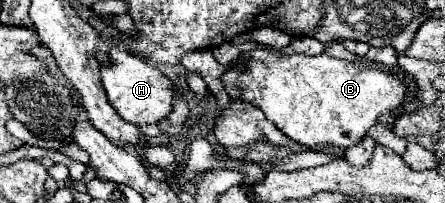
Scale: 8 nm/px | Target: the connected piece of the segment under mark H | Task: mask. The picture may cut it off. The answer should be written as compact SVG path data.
M112 48L112 64L102 66L100 70L102 86L106 90L110 106L118 112L118 116L132 124L156 124L160 118L168 116L172 110L172 82L166 78L154 64L142 62L140 58Z

